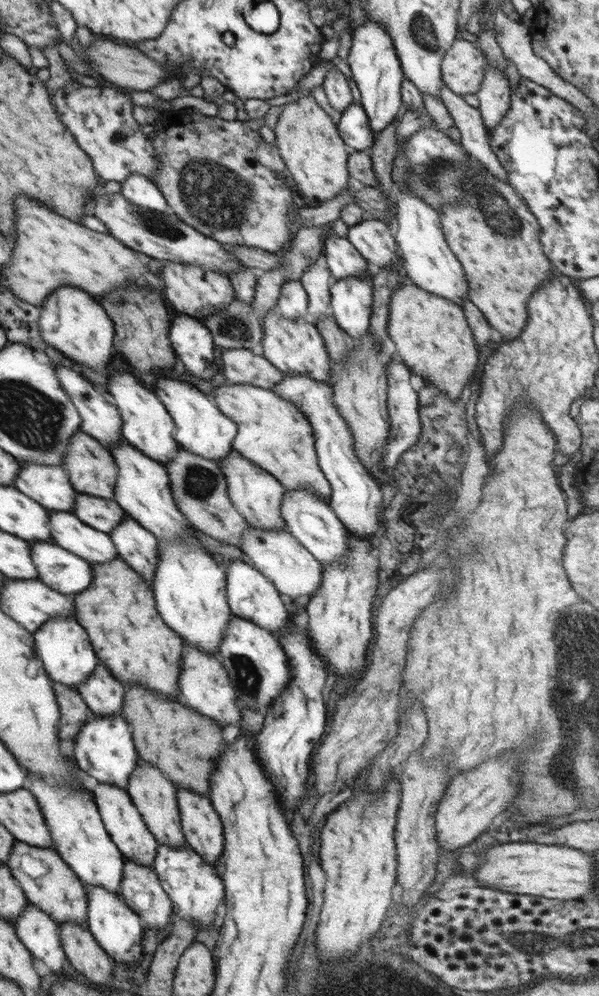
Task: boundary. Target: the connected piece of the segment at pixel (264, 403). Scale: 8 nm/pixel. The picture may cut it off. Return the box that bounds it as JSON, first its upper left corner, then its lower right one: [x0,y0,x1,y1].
[213,382,332,502]

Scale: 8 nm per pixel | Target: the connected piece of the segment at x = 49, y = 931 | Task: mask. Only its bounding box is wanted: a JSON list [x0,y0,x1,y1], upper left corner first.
[14,904,66,974]

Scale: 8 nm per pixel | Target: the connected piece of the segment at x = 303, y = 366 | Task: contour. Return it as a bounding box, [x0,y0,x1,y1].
[262,307,333,382]

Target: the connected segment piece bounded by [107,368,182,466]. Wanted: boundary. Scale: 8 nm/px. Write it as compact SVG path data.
M113 368L112 374L109 374L107 382L107 392L111 394L116 402L117 409L122 416L122 435L123 439L129 442L130 446L146 454L165 466L166 463L175 460L179 454L181 446L176 444L174 423L171 414L166 412L165 404L162 404L156 396L155 391L146 388L146 384L140 384L132 374L120 372L120 368Z

